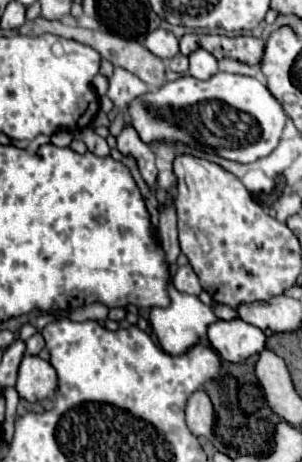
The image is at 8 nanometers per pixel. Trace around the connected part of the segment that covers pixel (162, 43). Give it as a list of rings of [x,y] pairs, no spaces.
[[[155,29],[153,33],[149,33],[145,45],[153,55],[161,59],[171,59],[179,53],[179,39],[167,29]]]

